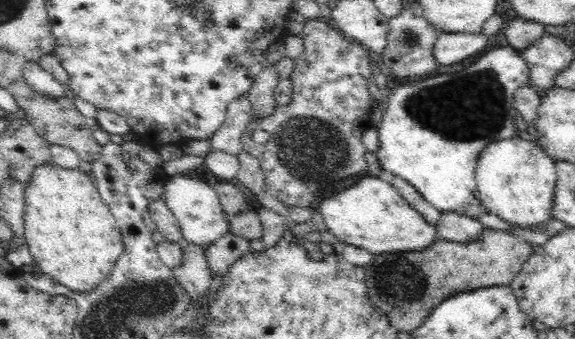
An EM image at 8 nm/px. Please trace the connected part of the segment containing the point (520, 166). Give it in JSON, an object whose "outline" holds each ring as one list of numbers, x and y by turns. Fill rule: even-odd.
{"outline":[[518,134,481,148,475,170,477,198,490,214,505,222,522,228,544,225,545,220,552,217,550,208,555,180,554,161,529,137]]}

